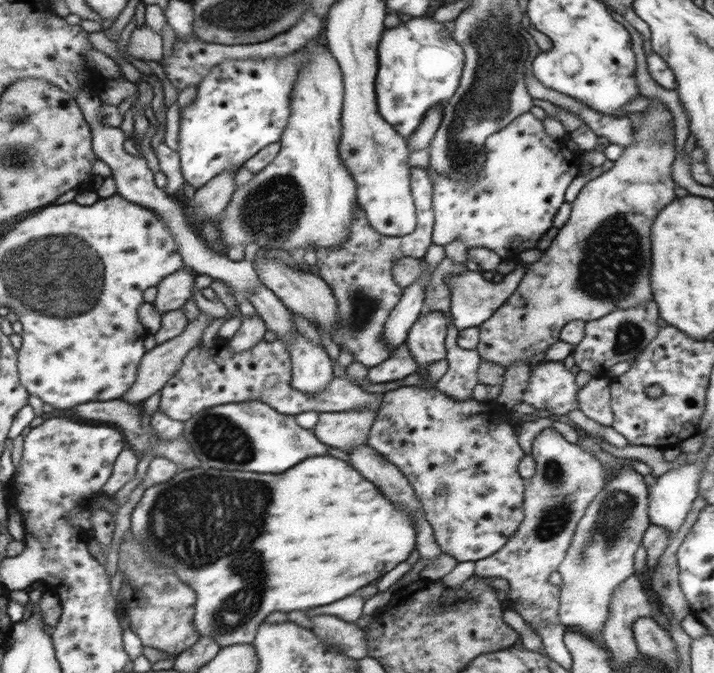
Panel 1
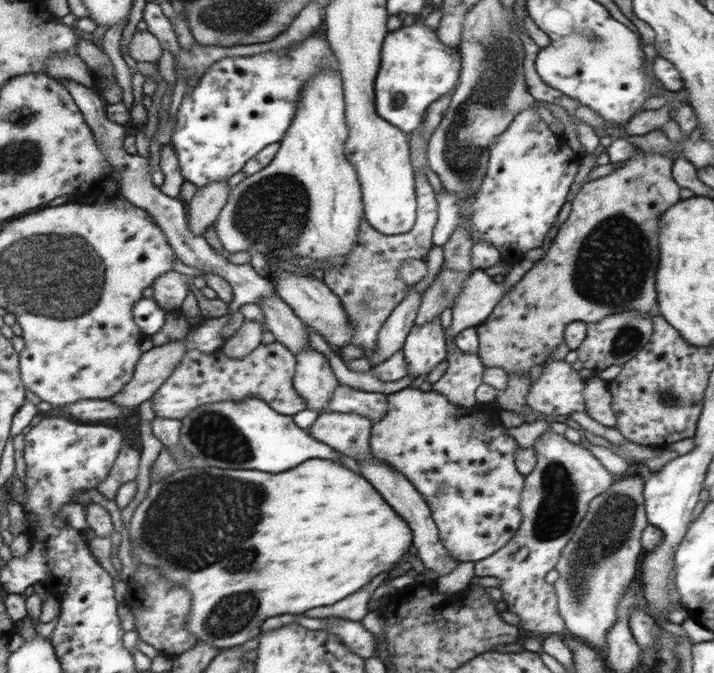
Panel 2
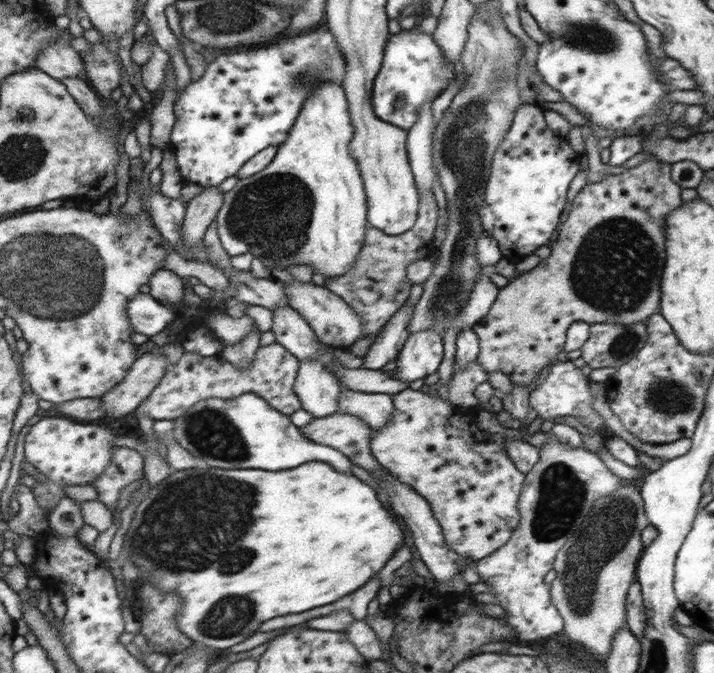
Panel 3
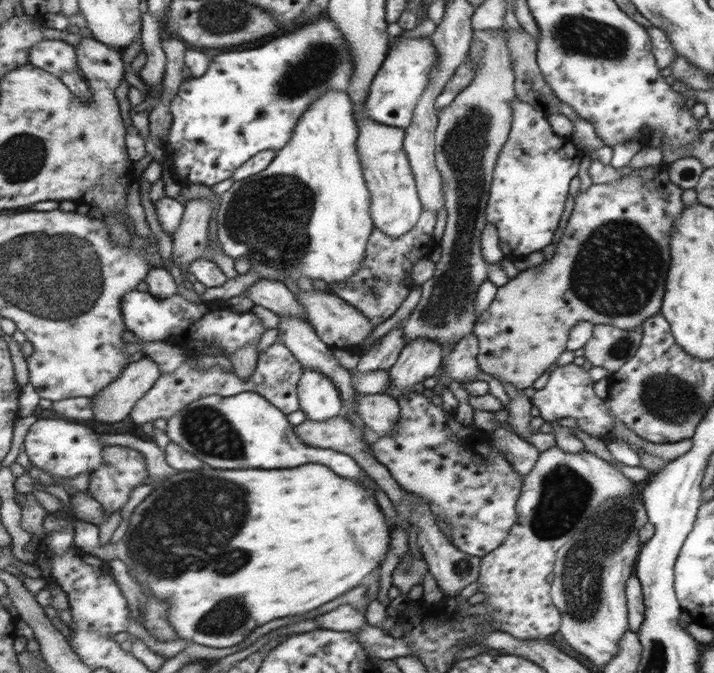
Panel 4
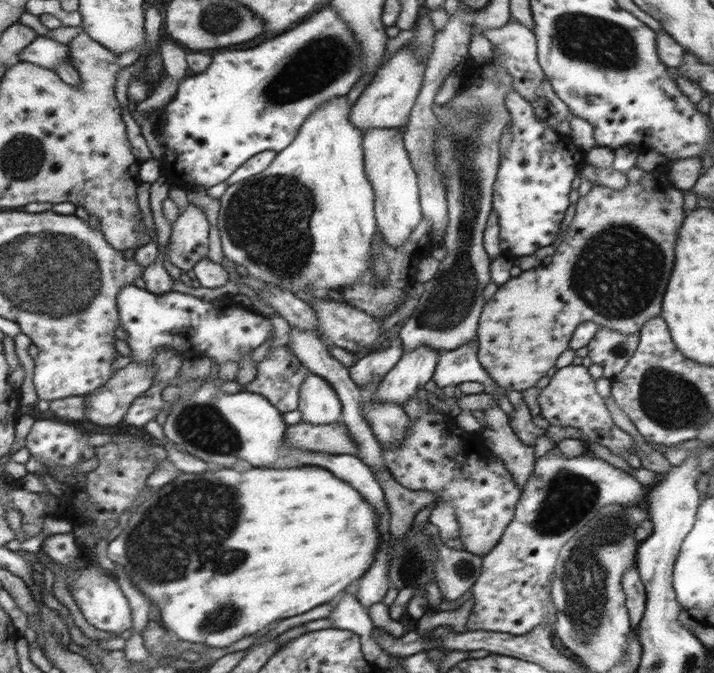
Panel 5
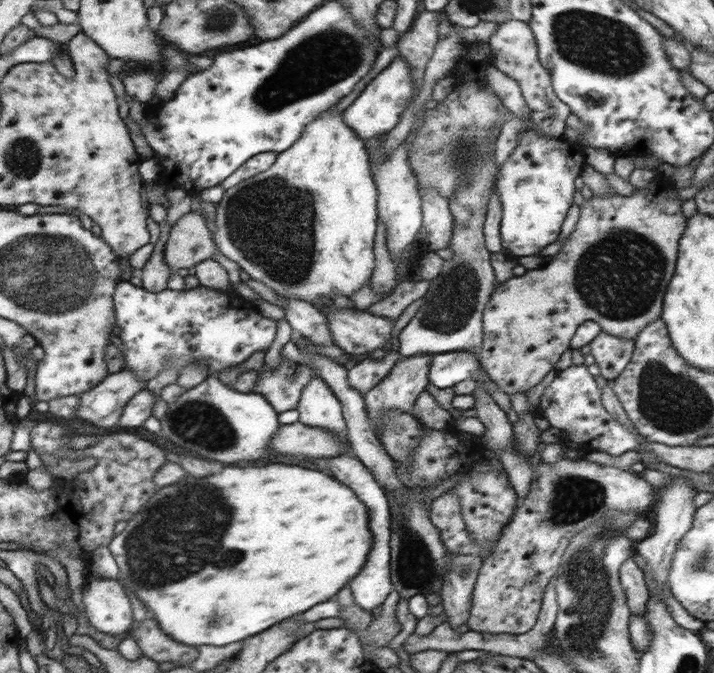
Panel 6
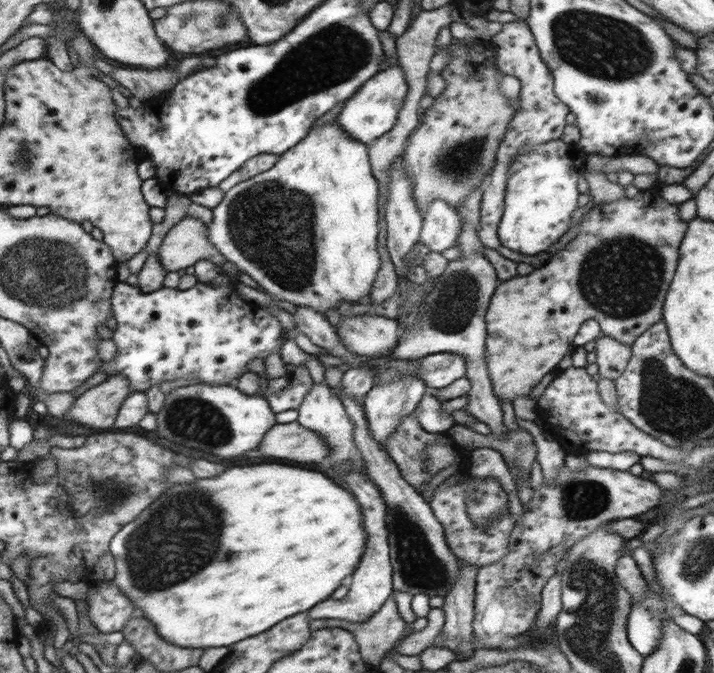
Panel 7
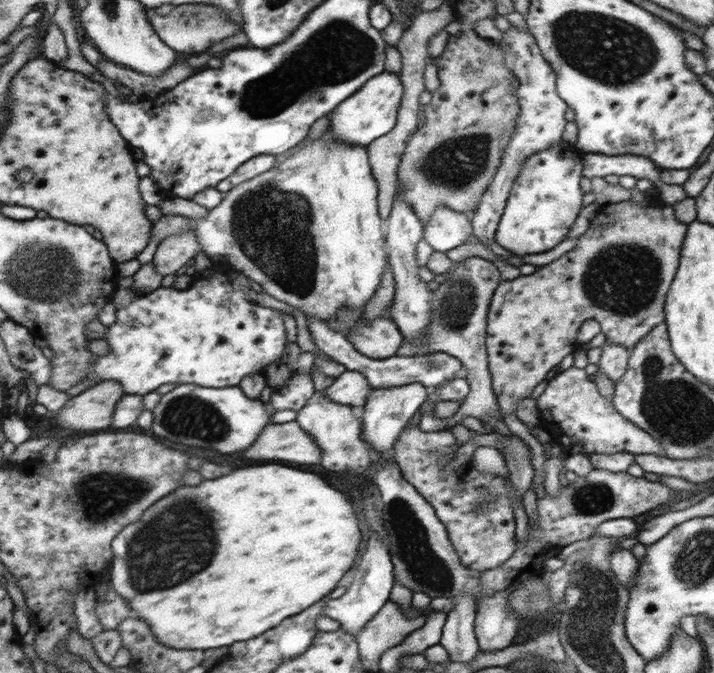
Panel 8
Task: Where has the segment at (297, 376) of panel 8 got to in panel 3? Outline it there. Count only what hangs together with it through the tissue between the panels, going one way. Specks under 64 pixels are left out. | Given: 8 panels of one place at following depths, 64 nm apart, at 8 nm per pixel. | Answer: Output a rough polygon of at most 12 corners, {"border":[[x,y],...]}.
{"border":[[276,342],[246,368],[185,352],[135,410],[175,420],[198,401],[254,393],[302,409],[298,358]]}

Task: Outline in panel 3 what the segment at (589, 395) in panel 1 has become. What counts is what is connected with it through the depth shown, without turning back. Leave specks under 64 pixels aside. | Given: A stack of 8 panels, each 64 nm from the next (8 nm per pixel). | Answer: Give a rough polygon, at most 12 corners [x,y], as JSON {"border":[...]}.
{"border":[[590,382],[593,409],[605,428],[638,451],[661,459],[686,454],[691,438],[668,444],[642,442],[630,434],[609,405],[604,386]]}

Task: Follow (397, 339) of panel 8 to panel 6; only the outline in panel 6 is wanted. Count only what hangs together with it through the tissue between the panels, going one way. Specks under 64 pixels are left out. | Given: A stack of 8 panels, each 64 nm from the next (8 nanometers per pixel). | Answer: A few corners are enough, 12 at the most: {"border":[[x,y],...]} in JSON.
{"border":[[326,308],[333,344],[353,358],[391,345],[394,321]]}

